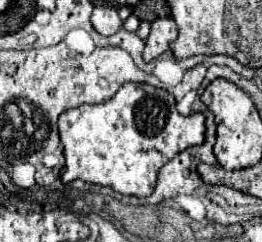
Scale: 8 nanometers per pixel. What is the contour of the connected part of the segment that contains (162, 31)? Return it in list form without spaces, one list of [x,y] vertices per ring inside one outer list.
[[[166,17],[166,19],[156,19],[152,23],[152,31],[146,39],[146,49],[144,49],[144,61],[150,63],[152,59],[160,57],[168,47],[170,43],[178,37],[178,27],[176,23]]]

